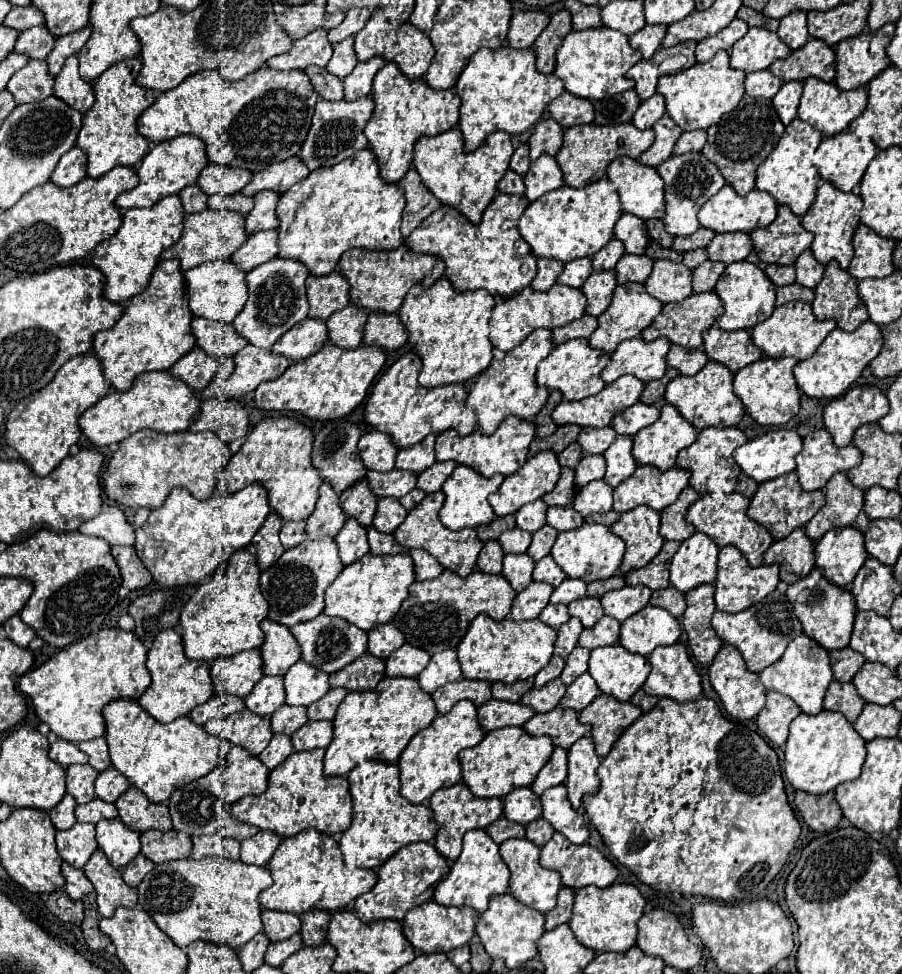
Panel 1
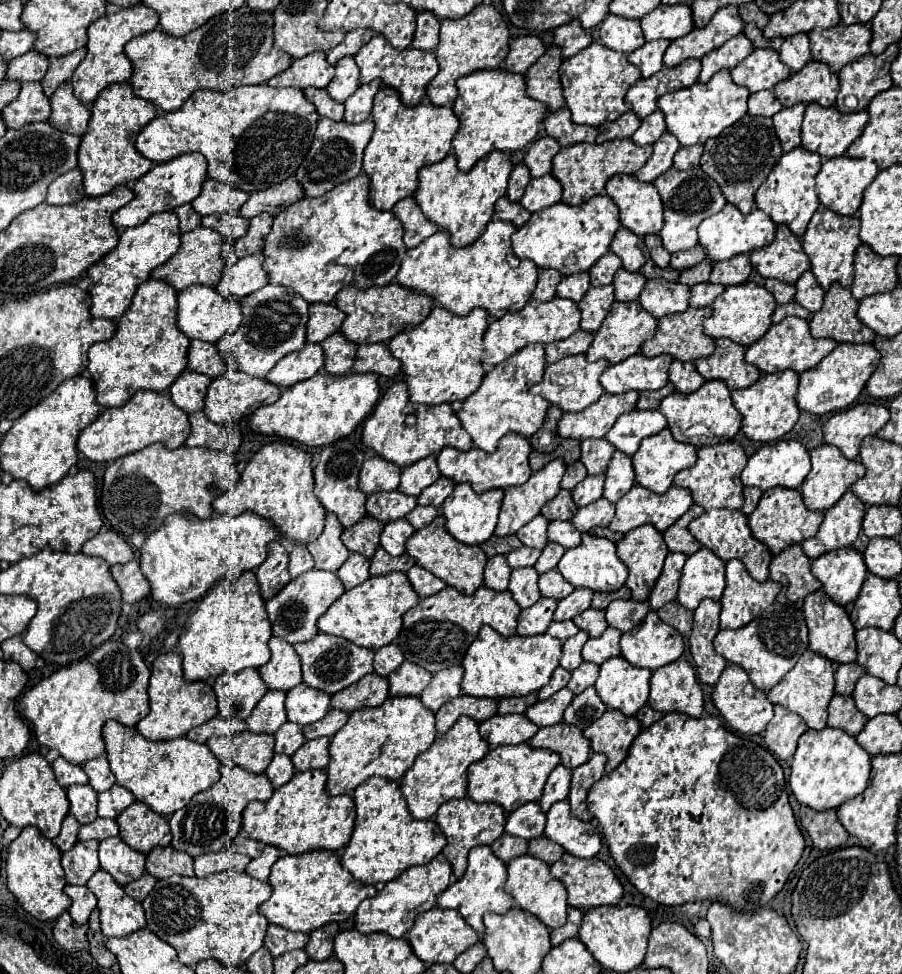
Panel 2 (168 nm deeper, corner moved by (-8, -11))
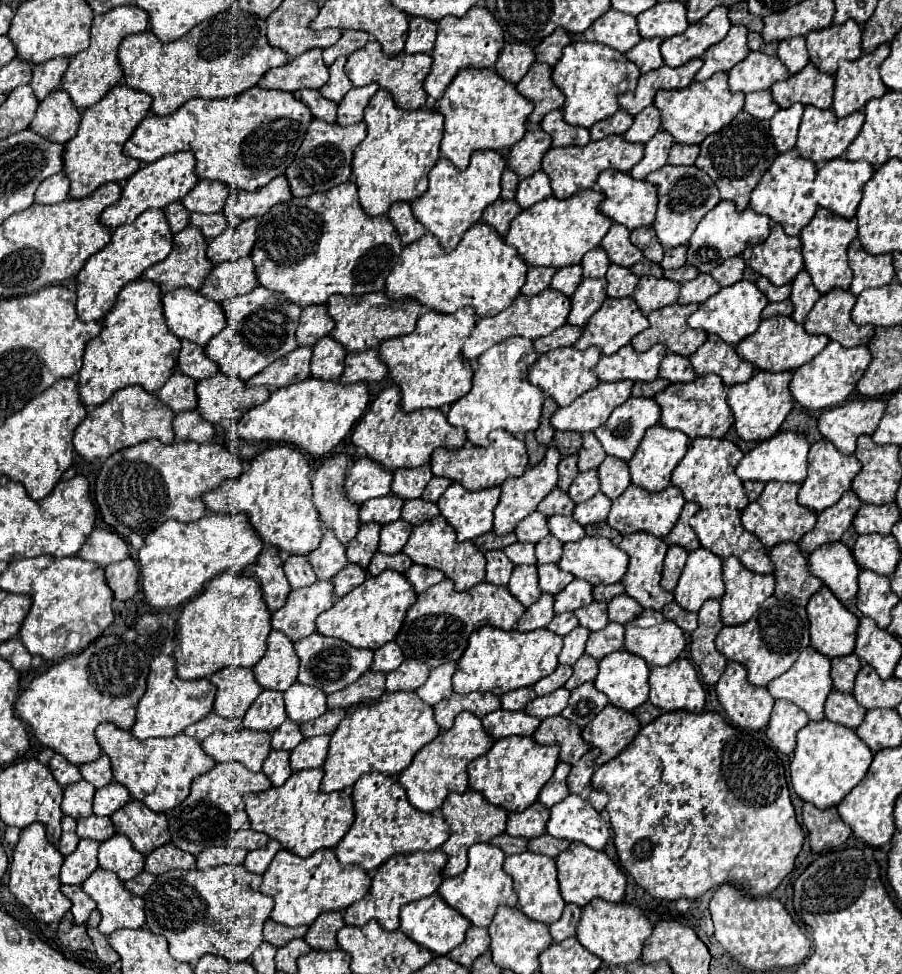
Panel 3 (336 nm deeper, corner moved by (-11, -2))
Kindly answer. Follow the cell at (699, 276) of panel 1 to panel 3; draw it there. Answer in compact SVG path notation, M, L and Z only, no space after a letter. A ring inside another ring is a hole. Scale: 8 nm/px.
M700 273L696 279L682 283L678 303L680 305L686 305L686 303L704 303L708 297L712 297L718 291L720 291L718 281L714 281L714 277L710 277L706 273Z

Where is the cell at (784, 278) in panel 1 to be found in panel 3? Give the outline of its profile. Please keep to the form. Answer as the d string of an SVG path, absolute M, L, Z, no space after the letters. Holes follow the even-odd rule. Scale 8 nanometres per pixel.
M760 277L760 279L756 281L756 285L758 285L758 289L760 289L770 301L786 301L786 299L790 297L790 293L792 293L792 285L790 285L790 283L778 287L778 285L770 283L770 279L766 279L766 277Z

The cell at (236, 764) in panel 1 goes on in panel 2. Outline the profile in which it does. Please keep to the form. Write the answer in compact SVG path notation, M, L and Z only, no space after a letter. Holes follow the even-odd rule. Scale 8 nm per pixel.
M221 766L221 778L209 790L195 794L187 806L177 810L169 818L169 826L171 826L171 834L173 834L171 846L175 850L187 852L193 858L201 856L201 854L207 854L207 852L219 852L219 850L227 848L233 838L217 838L217 834L231 836L235 824L239 826L243 808L251 800L269 800L271 794L273 794L273 786L271 786L271 782L267 782L265 774L255 776L255 774L245 772L237 766L233 766L233 768ZM219 826L223 826L223 830ZM225 826L229 826L231 832L227 832Z

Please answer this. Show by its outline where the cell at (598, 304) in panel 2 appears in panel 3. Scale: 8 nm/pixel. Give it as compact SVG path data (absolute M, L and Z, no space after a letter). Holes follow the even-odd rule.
M582 279L578 289L572 295L572 311L568 315L570 325L586 325L588 319L600 309L600 305L606 301L606 279Z

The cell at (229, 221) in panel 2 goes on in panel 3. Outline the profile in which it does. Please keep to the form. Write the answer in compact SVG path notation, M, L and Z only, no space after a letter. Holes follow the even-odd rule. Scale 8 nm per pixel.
M218 211L218 213L192 213L190 215L190 225L202 229L202 233L208 239L212 239L212 237L218 237L228 227L228 221L226 221L224 211Z

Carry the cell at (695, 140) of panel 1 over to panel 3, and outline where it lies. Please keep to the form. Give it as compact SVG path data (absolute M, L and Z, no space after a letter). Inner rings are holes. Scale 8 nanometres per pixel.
M674 143L672 149L670 149L668 163L670 163L670 165L694 165L698 153L700 153L700 147L698 147L698 145Z

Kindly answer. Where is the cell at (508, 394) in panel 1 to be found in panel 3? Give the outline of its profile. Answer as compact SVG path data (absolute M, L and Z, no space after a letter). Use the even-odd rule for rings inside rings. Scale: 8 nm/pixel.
M510 337L490 347L478 361L480 365L474 371L472 389L452 405L448 421L456 427L464 427L468 441L478 447L488 445L488 435L494 429L506 429L512 435L536 431L546 397L540 387L534 387L528 381L528 369L538 361L534 341L526 337Z

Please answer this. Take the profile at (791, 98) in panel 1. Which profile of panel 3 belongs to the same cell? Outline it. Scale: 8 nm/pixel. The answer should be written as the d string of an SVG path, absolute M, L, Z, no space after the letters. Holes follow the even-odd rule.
M792 105L788 109L778 109L776 115L770 119L770 135L774 137L774 145L780 153L796 145L802 111L804 111L802 105Z

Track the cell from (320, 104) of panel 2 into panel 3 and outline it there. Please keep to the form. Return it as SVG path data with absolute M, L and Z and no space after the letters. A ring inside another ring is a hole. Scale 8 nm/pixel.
M300 89L300 91L294 93L294 97L300 99L302 103L306 103L314 117L330 121L330 123L336 121L336 117L338 117L338 103L326 99L320 91L316 91L316 89Z

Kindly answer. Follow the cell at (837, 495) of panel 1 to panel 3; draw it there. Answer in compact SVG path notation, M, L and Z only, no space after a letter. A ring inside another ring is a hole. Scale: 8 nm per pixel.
M848 491L836 505L820 511L816 527L800 539L800 549L806 555L810 555L820 545L840 541L844 531L852 525L860 505L862 505L860 497L856 497L854 491Z

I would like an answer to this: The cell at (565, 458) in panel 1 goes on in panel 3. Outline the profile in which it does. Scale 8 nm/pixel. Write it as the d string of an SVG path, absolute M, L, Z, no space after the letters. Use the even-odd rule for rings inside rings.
M576 455L564 457L564 459L560 461L560 465L558 465L558 475L560 475L558 487L560 487L562 491L568 491L568 487L572 485L572 481L574 481L574 477L576 477L578 473L580 473L580 471L578 471L578 457L576 457Z

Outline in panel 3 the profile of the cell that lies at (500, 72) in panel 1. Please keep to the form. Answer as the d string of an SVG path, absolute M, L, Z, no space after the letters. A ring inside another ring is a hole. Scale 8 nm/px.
M462 69L436 103L436 109L444 113L444 139L440 151L458 169L466 169L472 153L478 149L500 151L516 145L526 133L526 121L534 103L522 97L512 81L498 77L494 69Z

